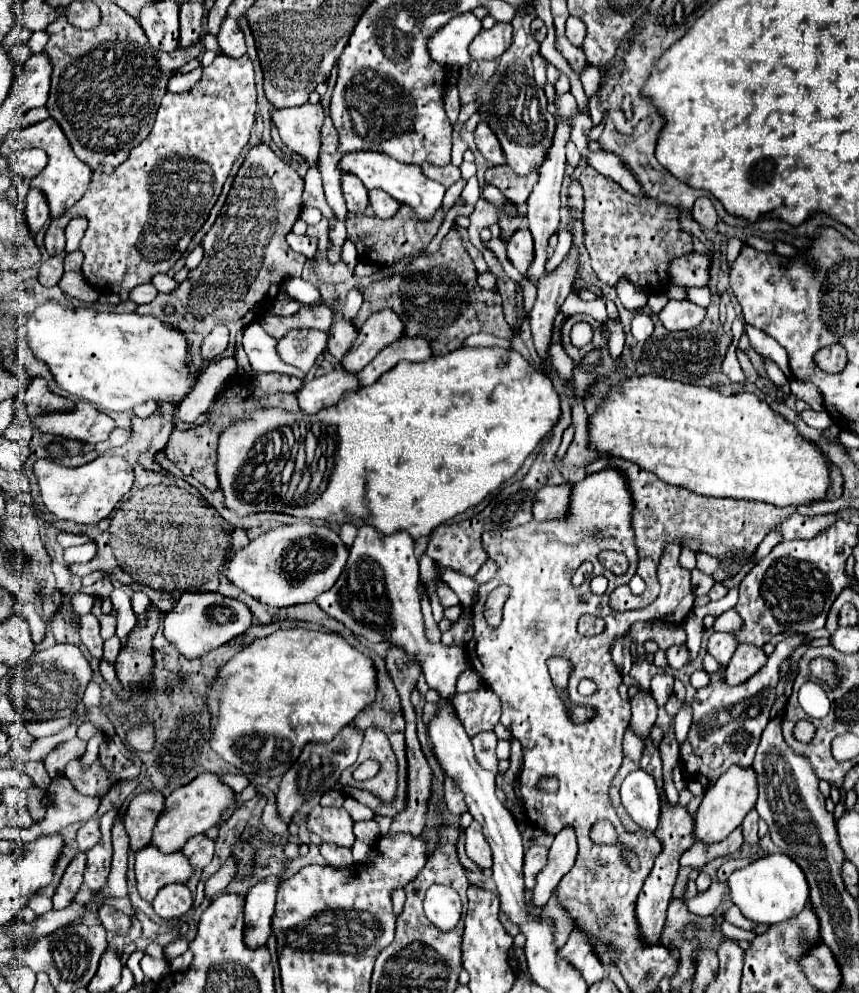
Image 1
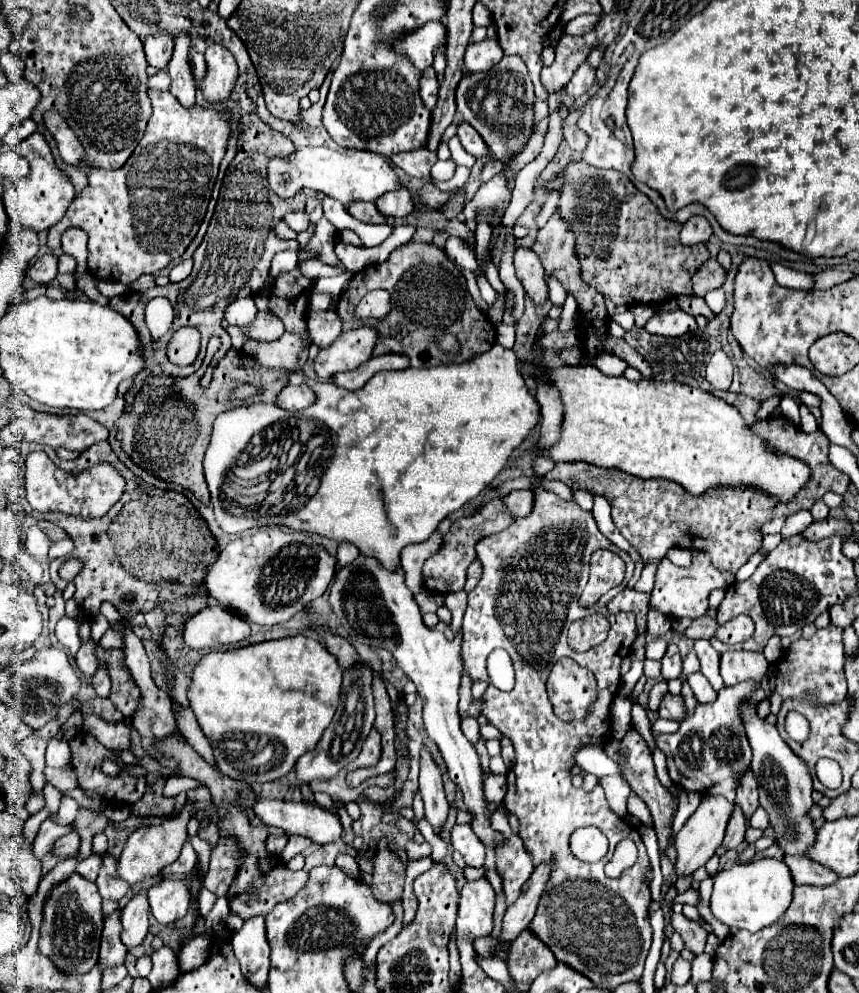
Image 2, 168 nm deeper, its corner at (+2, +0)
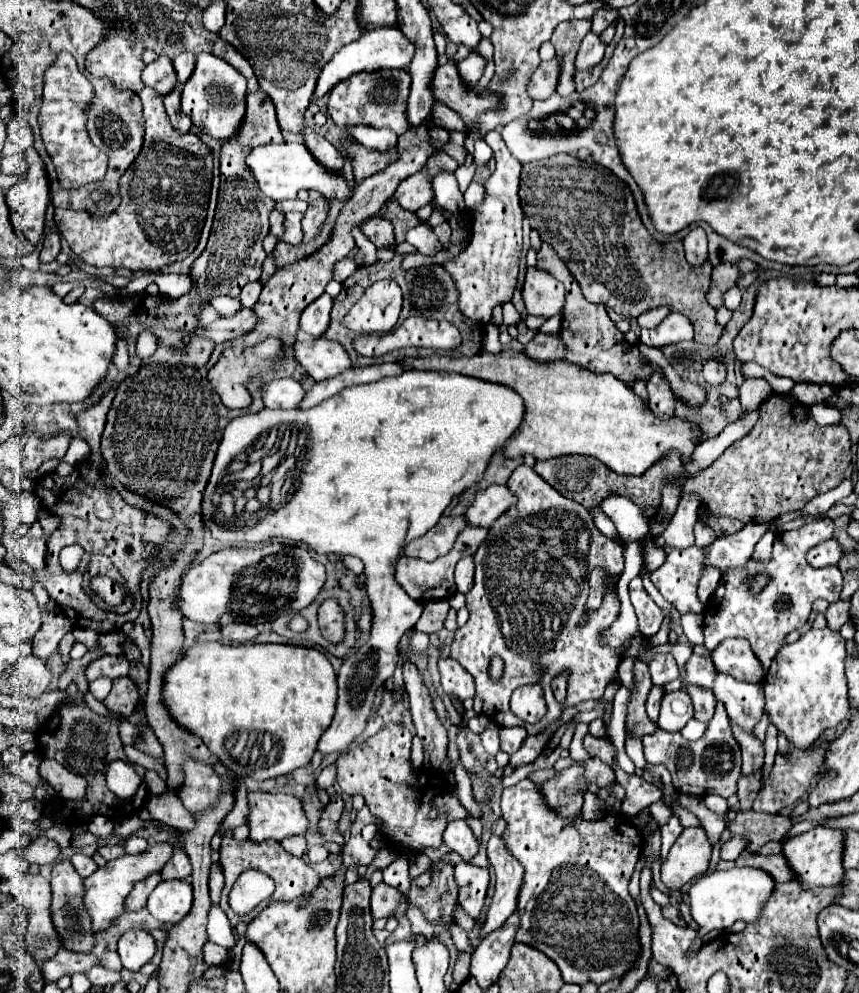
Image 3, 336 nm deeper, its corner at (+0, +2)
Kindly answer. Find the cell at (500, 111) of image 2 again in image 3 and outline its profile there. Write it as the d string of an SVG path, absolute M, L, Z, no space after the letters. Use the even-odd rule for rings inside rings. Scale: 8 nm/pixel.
M453 61L435 67L431 91L437 101L457 111L467 125L473 123L473 117L477 117L477 113L483 113L485 109L489 109L489 105L493 105L493 97L487 97L487 93L477 95L475 91L465 89Z

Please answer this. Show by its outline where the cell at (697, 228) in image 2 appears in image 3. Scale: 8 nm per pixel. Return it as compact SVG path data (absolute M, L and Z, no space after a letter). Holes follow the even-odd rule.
M695 227L689 231L689 235L683 241L685 247L685 259L691 267L699 267L707 261L707 235L701 227Z

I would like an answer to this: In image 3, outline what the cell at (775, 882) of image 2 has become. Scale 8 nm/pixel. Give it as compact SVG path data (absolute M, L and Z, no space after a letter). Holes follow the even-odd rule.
M733 867L727 871L713 871L693 883L689 889L689 909L693 921L699 925L699 933L705 935L713 929L725 931L729 929L737 919L743 919L747 923L757 921L757 913L761 913L761 905L765 905L765 897L773 893L775 883L769 875L765 875L761 869L753 867Z

